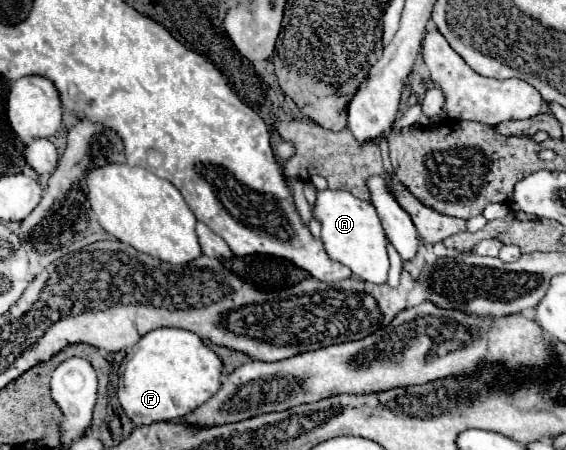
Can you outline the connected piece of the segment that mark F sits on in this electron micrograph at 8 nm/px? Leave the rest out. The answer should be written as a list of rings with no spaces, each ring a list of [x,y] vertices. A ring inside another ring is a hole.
[[[155,329],[133,347],[129,361],[121,365],[117,397],[125,415],[135,425],[181,419],[203,405],[221,387],[221,359],[191,331]]]

